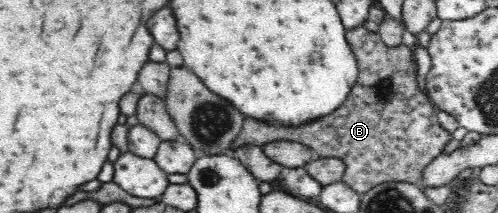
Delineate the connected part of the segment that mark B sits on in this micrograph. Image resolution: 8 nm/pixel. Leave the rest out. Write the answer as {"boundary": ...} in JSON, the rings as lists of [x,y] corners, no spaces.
{"boundary":[[[365,27],[348,32],[347,41],[348,46],[350,46],[350,50],[352,50],[352,54],[354,54],[354,60],[356,60],[357,78],[356,83],[352,85],[350,91],[347,93],[344,103],[342,103],[342,105],[340,105],[336,111],[332,111],[330,115],[324,115],[324,117],[320,117],[320,119],[306,121],[306,123],[302,123],[302,125],[286,125],[286,127],[284,127],[284,125],[272,125],[272,123],[266,123],[266,121],[260,121],[260,119],[258,119],[258,121],[256,121],[256,119],[246,119],[246,121],[244,121],[244,127],[242,127],[241,130],[242,133],[239,133],[236,136],[236,139],[232,141],[230,144],[230,149],[238,149],[238,147],[242,147],[244,145],[256,145],[262,147],[264,144],[276,140],[290,140],[302,143],[307,145],[309,148],[312,148],[320,158],[342,158],[344,163],[346,163],[346,173],[344,173],[342,181],[352,186],[352,188],[354,188],[354,190],[356,190],[359,194],[365,194],[370,188],[391,181],[408,181],[410,183],[419,185],[422,180],[422,175],[424,175],[424,169],[426,169],[427,165],[432,163],[432,159],[436,159],[438,155],[442,154],[442,148],[448,143],[448,140],[452,140],[452,136],[440,126],[440,123],[438,123],[437,110],[426,96],[426,93],[422,94],[422,92],[416,88],[417,62],[413,57],[413,52],[404,46],[399,46],[396,48],[386,46],[378,32],[376,33],[368,31],[368,29]]]}

